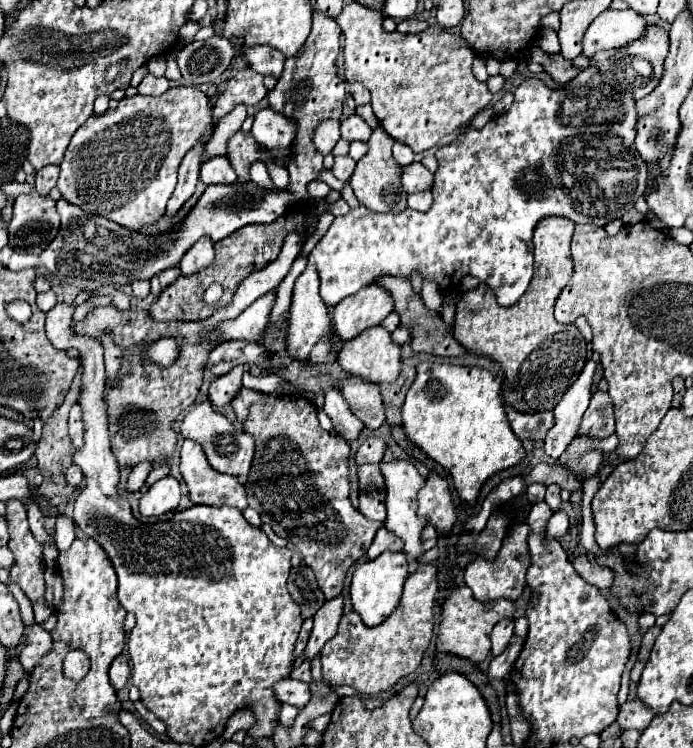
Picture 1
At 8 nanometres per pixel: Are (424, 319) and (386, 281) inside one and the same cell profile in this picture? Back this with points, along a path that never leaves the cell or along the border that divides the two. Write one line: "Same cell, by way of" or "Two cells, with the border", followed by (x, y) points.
Same cell, by way of (407, 314), (402, 302)

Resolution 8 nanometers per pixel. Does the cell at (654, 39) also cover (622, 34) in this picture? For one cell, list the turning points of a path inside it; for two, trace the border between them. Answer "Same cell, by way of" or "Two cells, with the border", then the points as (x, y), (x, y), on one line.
Two cells, with the border (590, 59), (597, 52), (624, 48), (627, 44), (632, 44), (635, 40), (644, 36), (650, 25)

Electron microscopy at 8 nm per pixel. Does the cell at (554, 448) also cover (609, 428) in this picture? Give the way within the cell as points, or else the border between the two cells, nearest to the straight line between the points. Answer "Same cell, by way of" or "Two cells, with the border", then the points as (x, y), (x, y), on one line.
Two cells, with the border (576, 439), (576, 435), (578, 434), (581, 420), (583, 419), (583, 414), (587, 411), (587, 408), (589, 407), (592, 395)

